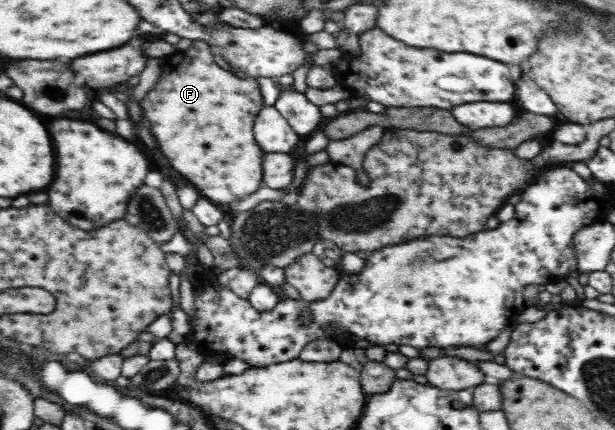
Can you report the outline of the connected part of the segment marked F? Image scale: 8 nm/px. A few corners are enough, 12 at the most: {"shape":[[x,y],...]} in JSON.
{"shape":[[204,40],[140,105],[171,168],[220,207],[257,192],[257,79]]}

